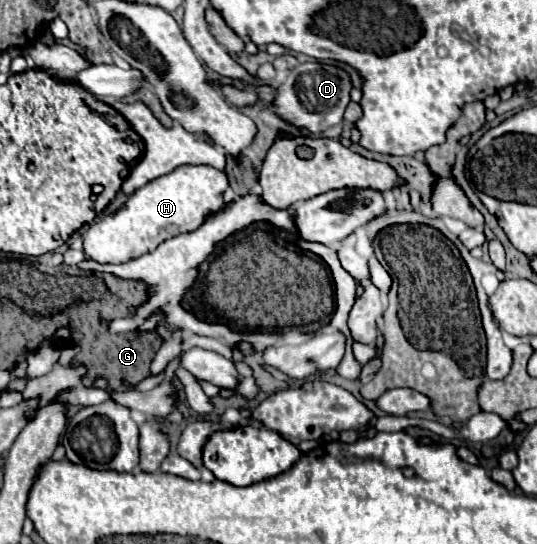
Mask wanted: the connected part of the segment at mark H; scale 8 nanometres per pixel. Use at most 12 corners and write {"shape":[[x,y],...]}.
{"shape":[[179,166],[89,226],[95,262],[131,262],[219,212],[225,172]]}

